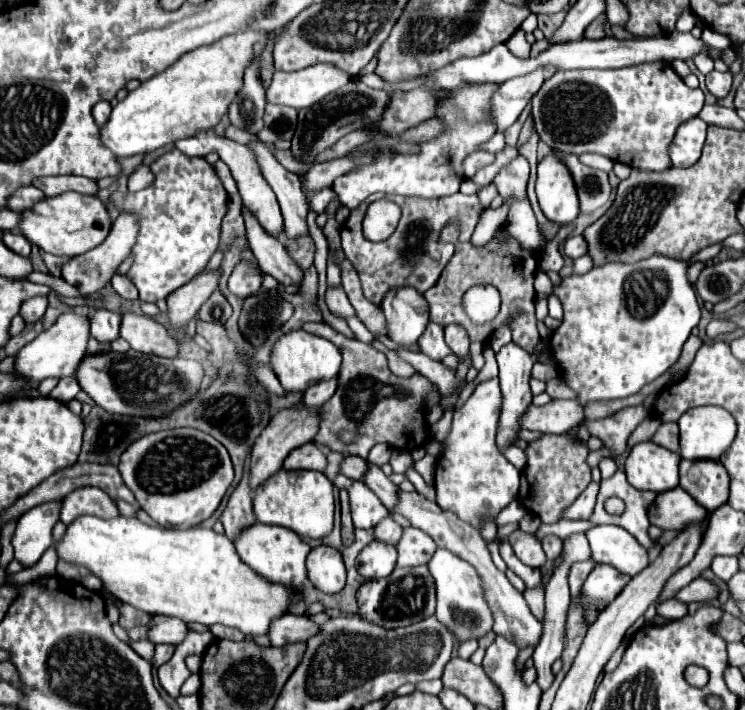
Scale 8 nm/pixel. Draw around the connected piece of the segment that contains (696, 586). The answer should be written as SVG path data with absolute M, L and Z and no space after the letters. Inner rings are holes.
M696 578L676 594L676 600L684 602L684 604L690 604L690 602L714 600L716 596L718 596L718 588L712 582L708 582L704 578Z

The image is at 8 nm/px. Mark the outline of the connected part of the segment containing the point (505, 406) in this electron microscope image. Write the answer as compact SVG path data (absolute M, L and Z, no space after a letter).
M514 342L506 344L498 354L496 354L498 366L500 366L500 388L502 388L502 412L500 412L500 420L498 420L498 432L496 432L496 444L498 448L508 448L514 442L520 440L520 420L524 418L524 414L528 412L528 406L532 404L532 390L530 390L530 370L532 364L536 362L532 354L528 354L526 350L522 350L520 346L516 346Z

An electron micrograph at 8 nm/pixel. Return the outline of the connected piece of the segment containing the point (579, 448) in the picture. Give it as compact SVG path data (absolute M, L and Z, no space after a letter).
M572 432L560 436L542 436L529 442L525 450L528 462L522 472L518 502L540 516L544 522L556 522L560 512L580 496L580 492L590 484L590 466L586 464L589 449L586 443L574 439Z

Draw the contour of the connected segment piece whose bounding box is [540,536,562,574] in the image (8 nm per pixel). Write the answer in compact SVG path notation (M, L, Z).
M556 536L544 538L542 548L544 548L544 554L546 554L546 564L540 568L542 574L548 574L548 572L554 568L554 560L556 560L558 554L560 554L560 544L562 544L562 540L556 538Z

